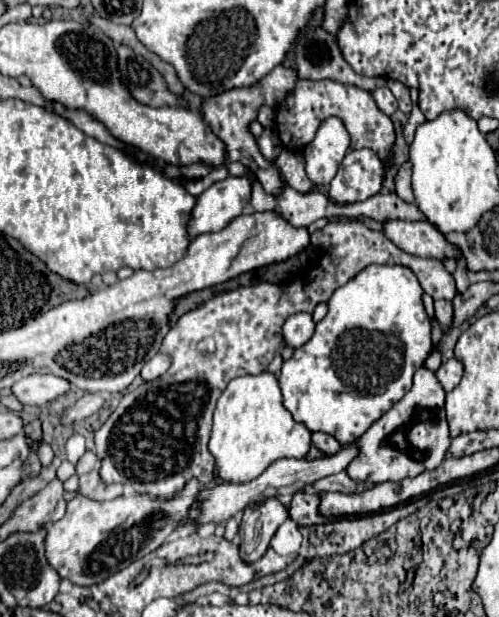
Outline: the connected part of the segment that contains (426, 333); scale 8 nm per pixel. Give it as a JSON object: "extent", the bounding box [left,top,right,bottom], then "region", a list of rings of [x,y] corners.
{"extent":[279,265,433,445],"region":[[[367,265],[351,281],[347,281],[343,287],[335,289],[335,293],[329,299],[329,311],[317,323],[313,337],[305,345],[295,349],[293,357],[289,361],[285,361],[283,369],[281,369],[279,387],[281,387],[281,393],[283,393],[283,405],[291,411],[293,419],[303,423],[311,433],[323,431],[323,433],[333,435],[341,445],[347,445],[347,443],[357,441],[357,435],[361,435],[361,431],[365,431],[365,427],[369,427],[369,423],[375,423],[385,411],[389,411],[389,407],[393,407],[393,403],[397,403],[409,391],[415,371],[423,365],[423,361],[427,359],[427,355],[433,349],[433,343],[431,343],[431,321],[429,321],[429,317],[425,313],[421,297],[423,297],[423,289],[421,289],[415,273],[409,267],[403,267],[403,265]]]}

